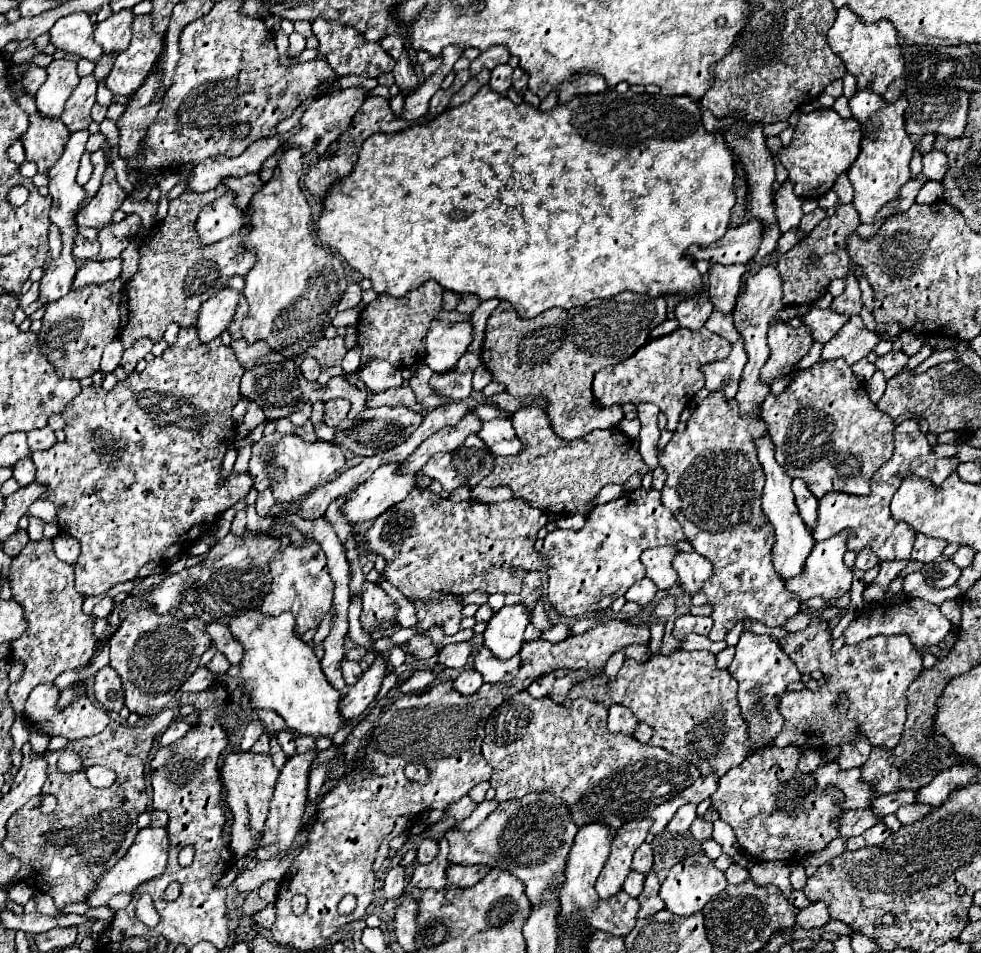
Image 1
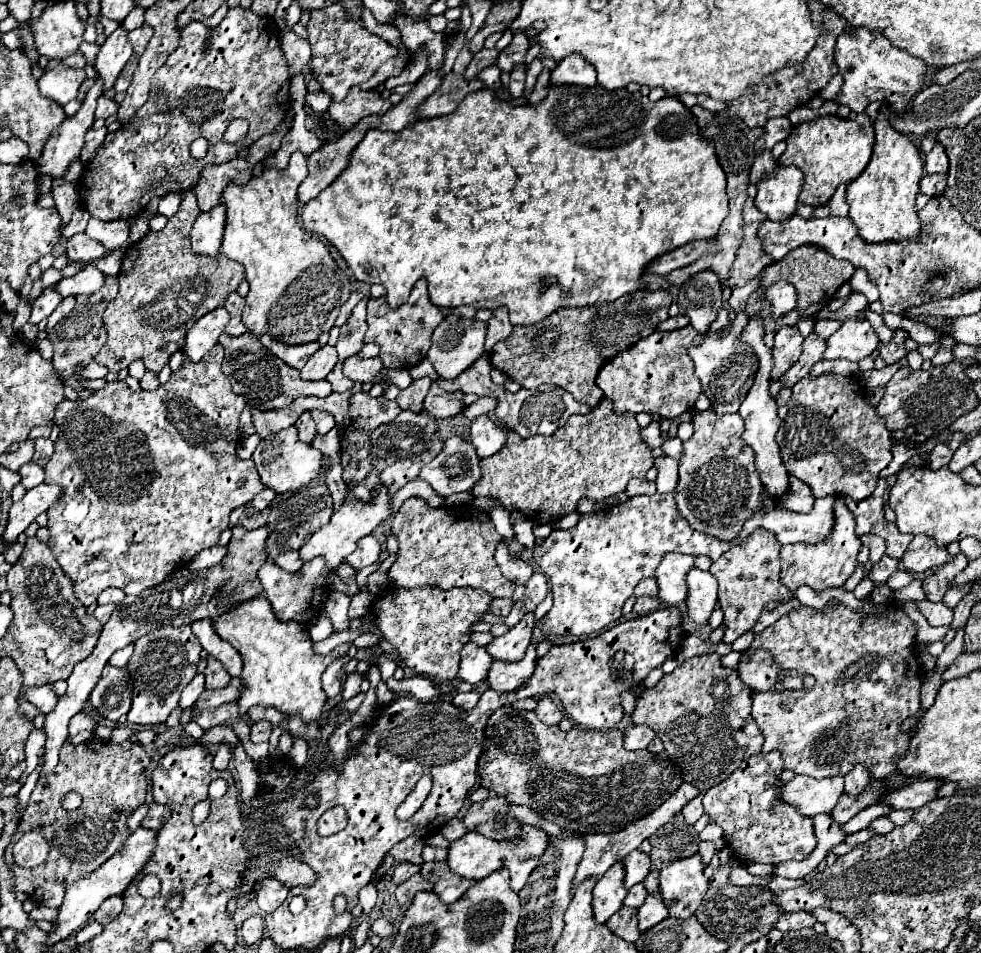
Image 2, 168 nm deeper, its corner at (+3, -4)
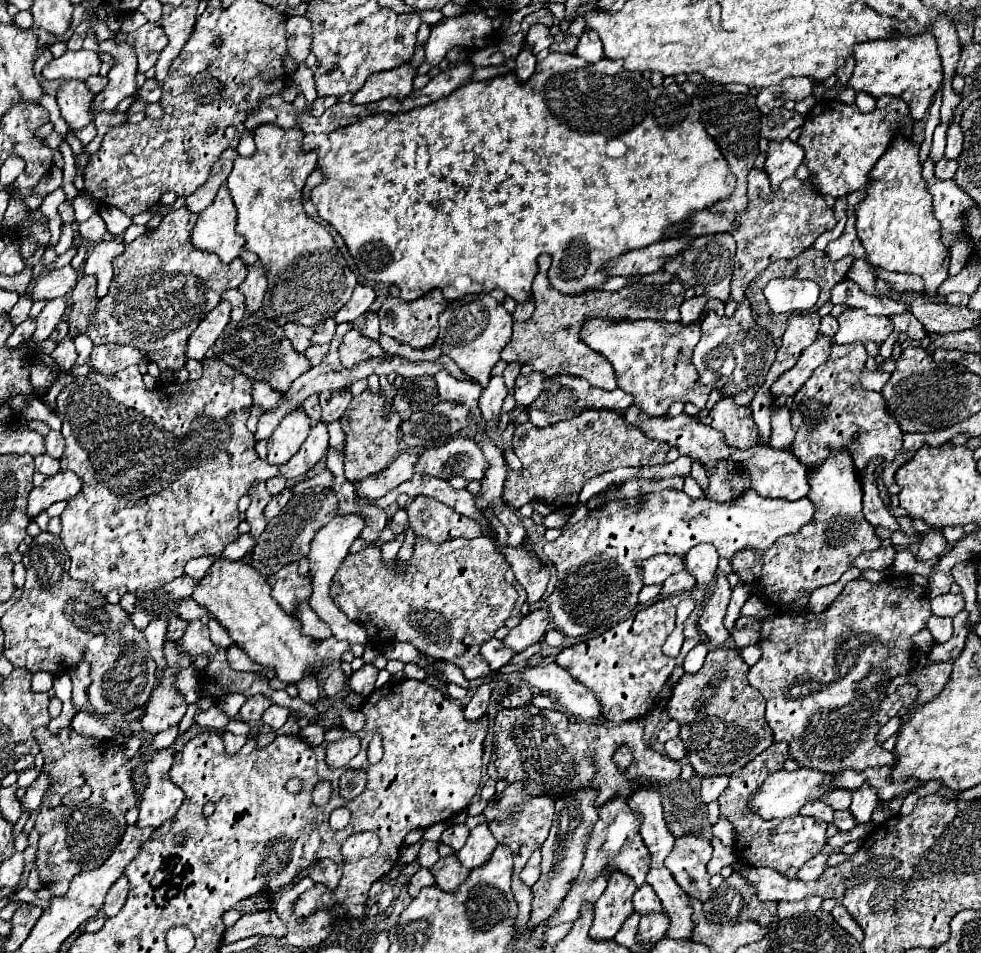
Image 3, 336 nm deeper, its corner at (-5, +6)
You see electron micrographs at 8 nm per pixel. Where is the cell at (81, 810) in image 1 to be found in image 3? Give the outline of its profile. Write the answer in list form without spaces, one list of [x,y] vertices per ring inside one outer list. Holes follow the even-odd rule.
[[[39,727],[35,729],[33,737],[45,755],[43,771],[53,779],[35,821],[35,829],[41,835],[37,847],[37,871],[43,887],[47,887],[57,897],[67,893],[69,883],[77,873],[101,867],[121,841],[127,827],[125,811],[137,805],[131,771],[137,765],[139,755],[127,761],[123,757],[121,745],[115,739],[83,737],[73,733],[71,727],[59,729],[57,733],[49,733],[47,727]],[[77,785],[89,785],[93,789],[85,805],[61,805],[61,797],[67,793],[67,789]]]

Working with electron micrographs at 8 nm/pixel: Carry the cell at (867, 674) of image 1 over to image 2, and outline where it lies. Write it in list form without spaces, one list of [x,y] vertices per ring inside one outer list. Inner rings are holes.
[[[891,603],[879,607],[887,609],[889,615],[875,619],[873,615],[851,611],[845,605],[837,605],[835,609],[825,607],[823,611],[817,613],[813,613],[813,609],[809,607],[801,607],[799,611],[793,611],[781,617],[777,623],[769,625],[753,639],[751,649],[763,647],[771,651],[781,669],[797,669],[817,679],[815,687],[803,691],[783,689],[775,693],[753,693],[751,715],[765,737],[763,753],[779,749],[785,769],[817,779],[831,775],[845,775],[851,771],[851,767],[855,767],[855,763],[865,763],[871,777],[875,779],[887,779],[893,771],[897,771],[895,759],[907,753],[911,739],[909,733],[901,731],[901,723],[909,719],[909,715],[911,717],[917,715],[921,707],[919,705],[921,667],[913,651],[915,641],[913,637],[917,629],[913,621],[907,615],[903,615],[897,605]]]

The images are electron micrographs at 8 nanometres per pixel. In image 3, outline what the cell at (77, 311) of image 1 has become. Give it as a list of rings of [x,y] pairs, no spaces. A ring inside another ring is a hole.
[[[81,275],[77,285],[71,291],[71,313],[69,313],[69,333],[71,337],[77,337],[87,331],[89,321],[93,319],[93,309],[97,305],[95,297],[97,279],[93,275]]]

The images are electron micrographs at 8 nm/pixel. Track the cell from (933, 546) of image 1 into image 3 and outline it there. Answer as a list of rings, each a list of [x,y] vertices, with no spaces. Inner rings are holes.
[[[935,529],[935,531],[927,533],[927,535],[923,535],[921,547],[919,547],[919,551],[917,551],[917,559],[919,559],[919,561],[929,561],[929,559],[933,559],[933,557],[943,555],[945,549],[947,549],[945,537],[943,537],[941,531]]]

